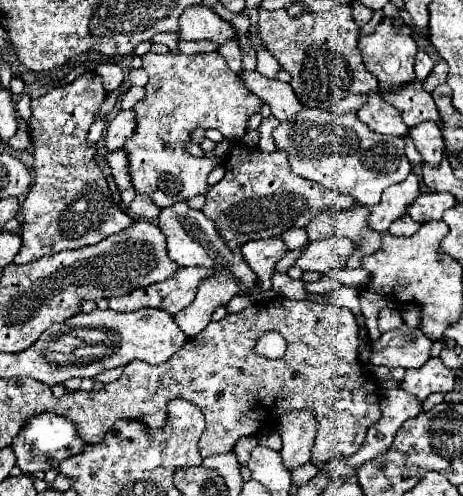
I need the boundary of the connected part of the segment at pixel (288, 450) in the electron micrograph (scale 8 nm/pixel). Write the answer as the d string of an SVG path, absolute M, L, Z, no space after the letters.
M292 411L284 415L278 423L278 433L282 437L282 461L286 469L294 469L310 461L310 449L316 437L316 421L308 411Z

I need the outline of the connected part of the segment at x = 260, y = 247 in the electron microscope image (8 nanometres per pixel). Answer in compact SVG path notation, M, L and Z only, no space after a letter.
M270 237L262 241L248 241L242 245L242 257L252 267L258 277L258 287L262 291L272 289L272 271L278 259L282 259L290 249L282 237Z

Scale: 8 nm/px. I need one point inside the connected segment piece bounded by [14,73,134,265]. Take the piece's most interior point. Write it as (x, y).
(67, 207)

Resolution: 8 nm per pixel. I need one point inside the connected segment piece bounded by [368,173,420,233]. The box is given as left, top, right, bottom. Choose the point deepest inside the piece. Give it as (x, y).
(396, 199)

